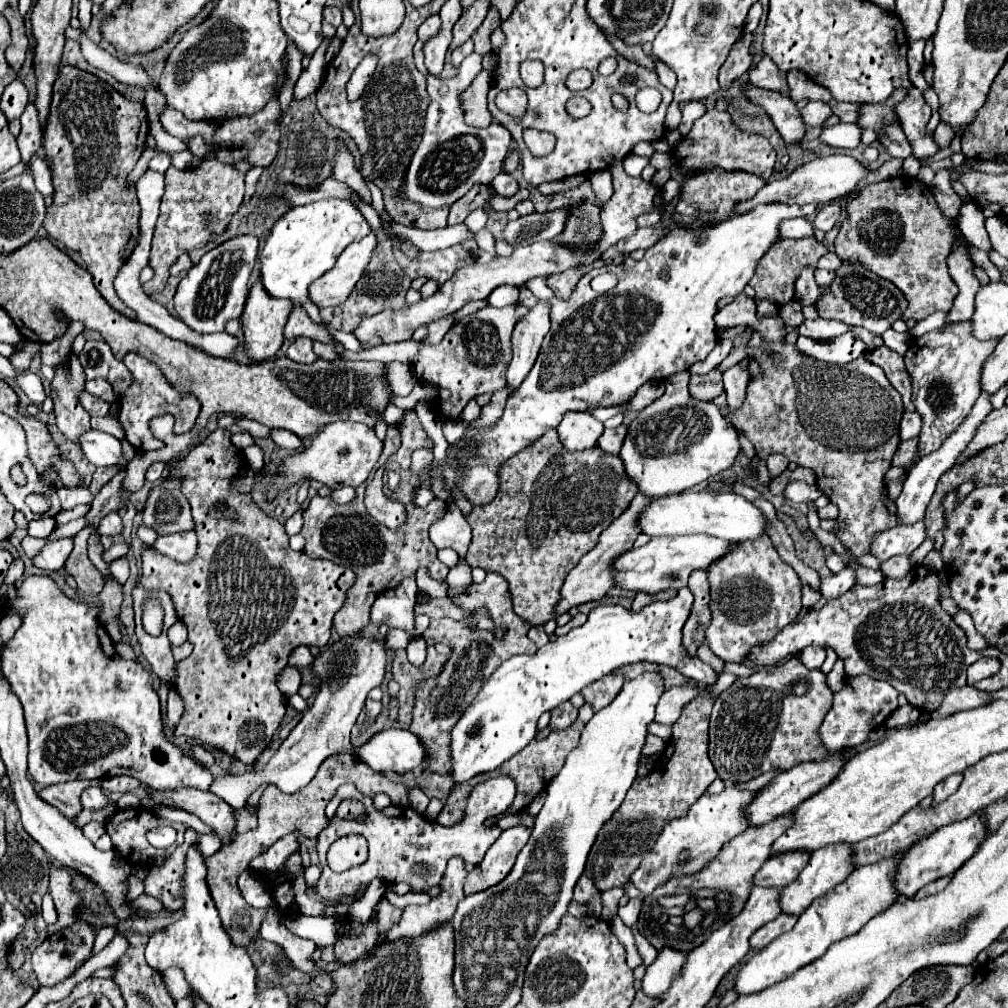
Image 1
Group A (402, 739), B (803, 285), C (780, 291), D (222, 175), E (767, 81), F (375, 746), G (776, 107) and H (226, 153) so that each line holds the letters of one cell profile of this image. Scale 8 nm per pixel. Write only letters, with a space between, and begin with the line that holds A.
A F
B
C
D
E
G
H

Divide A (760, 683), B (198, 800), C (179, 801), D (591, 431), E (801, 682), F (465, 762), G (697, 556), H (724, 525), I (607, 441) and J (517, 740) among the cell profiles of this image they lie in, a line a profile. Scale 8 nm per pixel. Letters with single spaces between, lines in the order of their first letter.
A E
B C
D
F J
G
H
I

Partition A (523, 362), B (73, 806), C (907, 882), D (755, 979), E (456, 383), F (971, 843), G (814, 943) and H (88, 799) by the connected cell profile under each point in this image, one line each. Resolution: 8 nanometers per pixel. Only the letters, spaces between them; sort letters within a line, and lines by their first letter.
A
B
C F
D G
E
H

